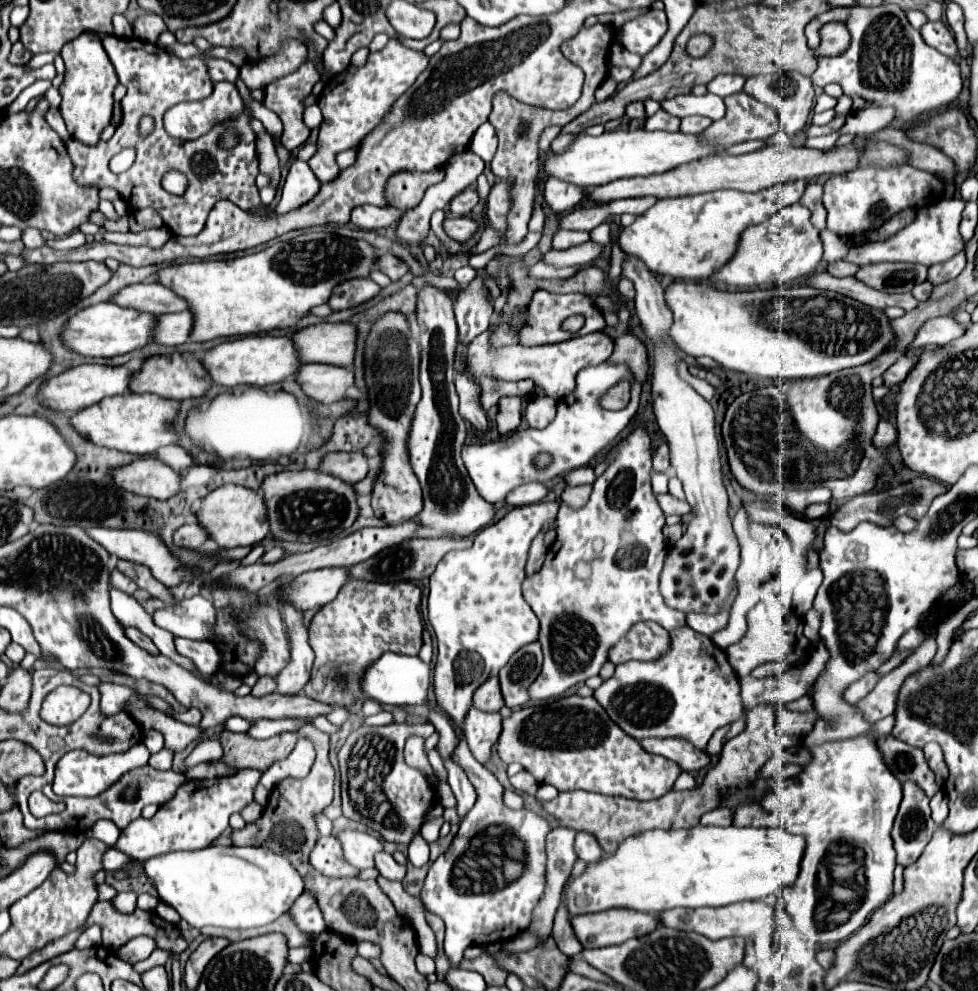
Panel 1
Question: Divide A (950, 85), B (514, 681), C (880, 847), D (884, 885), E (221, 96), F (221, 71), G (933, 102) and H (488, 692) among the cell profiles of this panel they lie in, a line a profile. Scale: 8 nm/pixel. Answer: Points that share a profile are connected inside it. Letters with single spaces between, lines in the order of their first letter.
A G
B
C D
E
F
H

